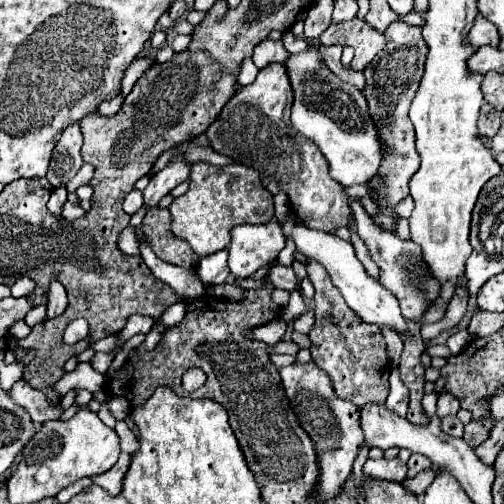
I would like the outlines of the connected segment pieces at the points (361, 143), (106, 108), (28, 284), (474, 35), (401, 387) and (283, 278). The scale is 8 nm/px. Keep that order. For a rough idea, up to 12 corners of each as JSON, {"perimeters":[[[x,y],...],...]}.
{"perimeters":[[[319,50],[289,54],[291,122],[343,186],[369,182],[381,144],[363,92]],[[121,94],[99,104],[99,114],[113,116],[123,104]],[[23,276],[11,288],[15,298],[27,296],[35,282]],[[481,14],[469,32],[473,48],[499,46],[495,24]],[[397,368],[391,370],[385,404],[395,414],[405,416],[409,390],[401,382]],[[275,264],[267,278],[275,288],[299,290],[293,268]]]}

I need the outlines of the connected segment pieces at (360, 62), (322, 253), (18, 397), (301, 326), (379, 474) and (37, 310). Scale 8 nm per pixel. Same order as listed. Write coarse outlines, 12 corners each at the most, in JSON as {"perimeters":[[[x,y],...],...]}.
{"perimeters":[[[355,18],[331,24],[321,46],[353,46],[351,70],[365,66],[385,46],[385,36]],[[281,224],[297,250],[325,266],[367,324],[407,332],[399,302],[357,260],[351,242]],[[25,380],[9,390],[35,424],[59,420],[63,410]],[[313,310],[294,322],[294,330],[308,334],[315,323]],[[367,458],[363,472],[403,482],[407,464],[399,458]],[[39,305],[25,316],[25,322],[33,328],[43,322],[47,305]]]}

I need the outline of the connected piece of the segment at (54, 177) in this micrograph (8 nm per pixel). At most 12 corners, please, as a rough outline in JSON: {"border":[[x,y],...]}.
{"border":[[79,122],[67,126],[45,176],[53,188],[69,182],[83,164]]}

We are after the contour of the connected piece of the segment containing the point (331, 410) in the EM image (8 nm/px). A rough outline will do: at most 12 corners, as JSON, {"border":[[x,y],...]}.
{"border":[[295,362],[283,386],[333,498],[363,444],[359,408],[323,370]]}

